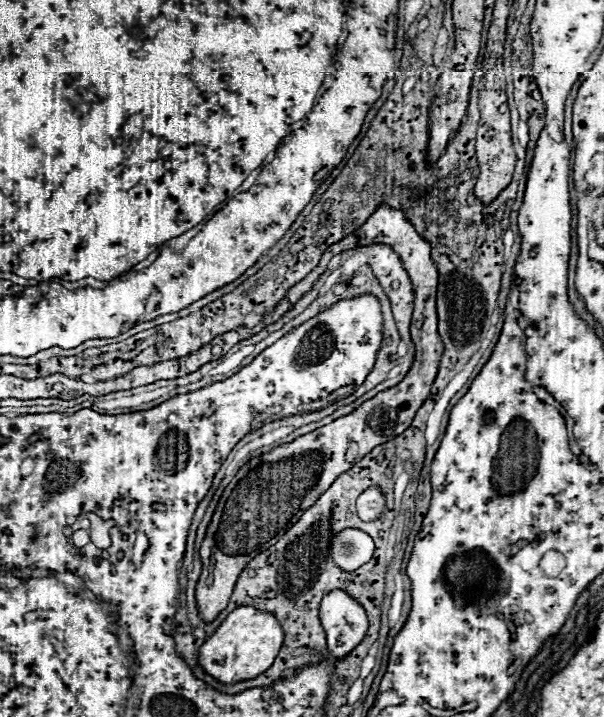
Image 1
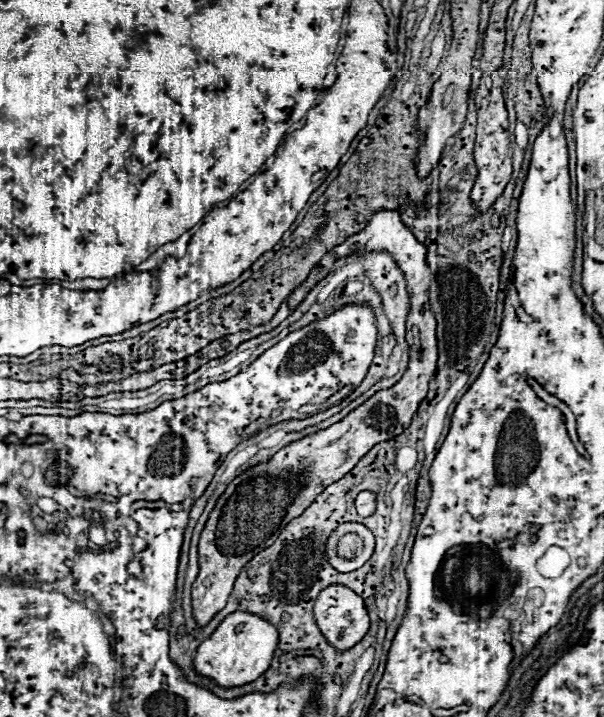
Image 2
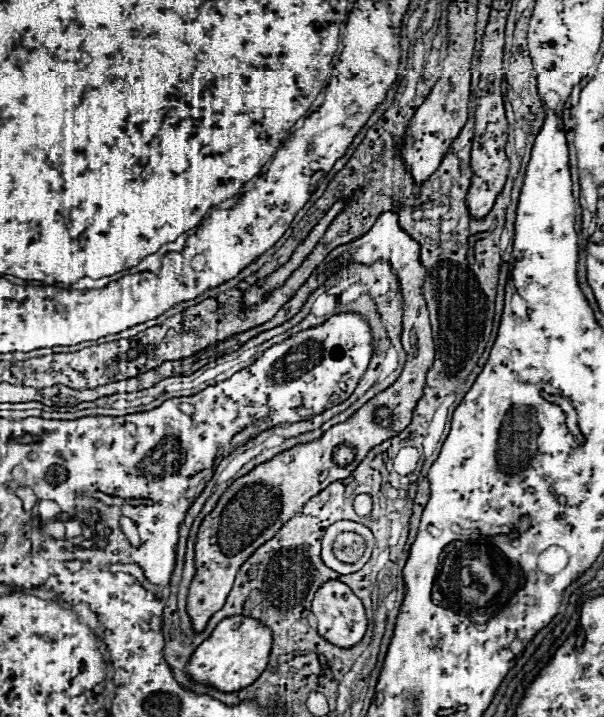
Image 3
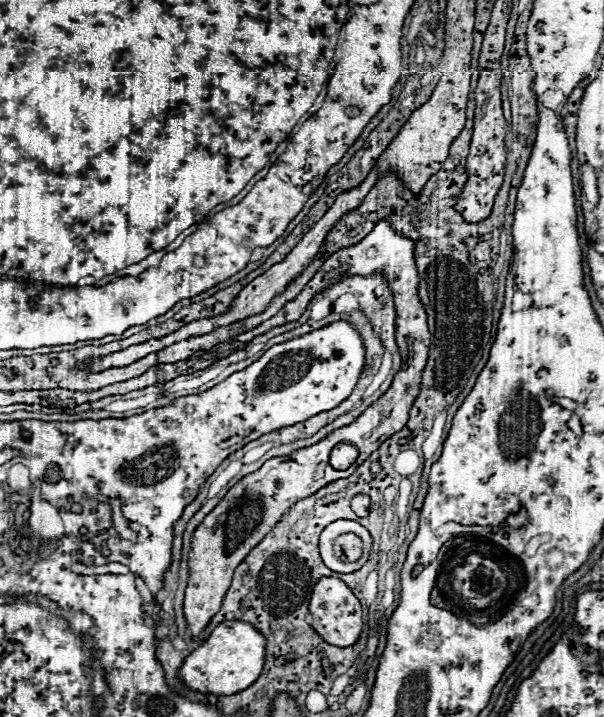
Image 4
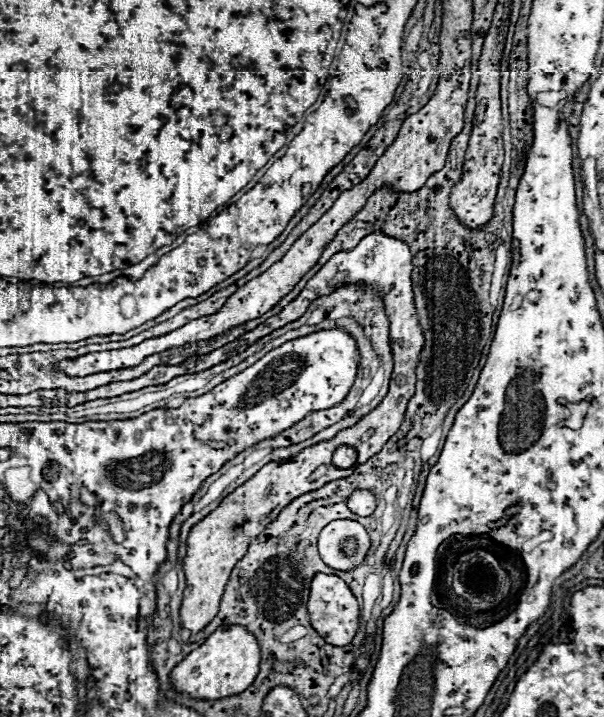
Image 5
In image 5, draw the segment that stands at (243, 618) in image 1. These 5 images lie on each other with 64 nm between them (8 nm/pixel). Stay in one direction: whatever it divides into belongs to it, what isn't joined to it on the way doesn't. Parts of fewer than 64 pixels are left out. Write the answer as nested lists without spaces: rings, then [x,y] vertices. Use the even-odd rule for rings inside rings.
[[[218,626],[210,638],[196,650],[192,650],[170,674],[170,682],[176,690],[188,692],[192,698],[226,698],[240,694],[254,682],[260,672],[260,644],[252,632],[244,626]]]

